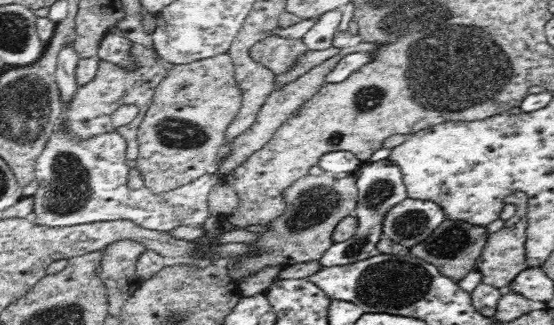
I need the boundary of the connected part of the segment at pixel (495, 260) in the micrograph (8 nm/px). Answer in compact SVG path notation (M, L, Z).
M523 192L513 193L513 195L505 197L503 203L513 203L517 210L513 217L504 223L504 227L499 232L491 233L488 237L483 252L477 259L475 265L473 265L472 271L478 271L478 273L482 274L482 284L505 291L505 288L511 284L511 281L513 281L521 271L527 269L525 249L527 235L525 231L528 227L528 195Z

